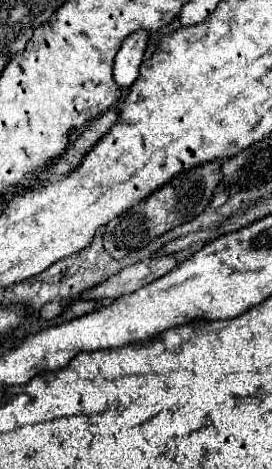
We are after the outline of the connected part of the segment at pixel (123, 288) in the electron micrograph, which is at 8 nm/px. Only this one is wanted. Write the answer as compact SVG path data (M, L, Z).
M166 255L166 257L148 257L136 265L130 265L126 269L122 269L120 273L112 275L108 281L96 285L94 289L90 289L88 293L84 293L84 297L80 299L116 299L124 293L132 293L148 283L152 283L154 279L166 275L172 267L176 267L174 257Z

